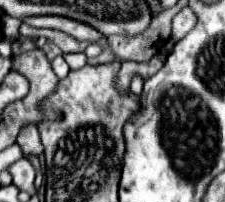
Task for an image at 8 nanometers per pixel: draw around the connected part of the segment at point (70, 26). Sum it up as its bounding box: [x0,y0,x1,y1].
[22,16,104,42]

